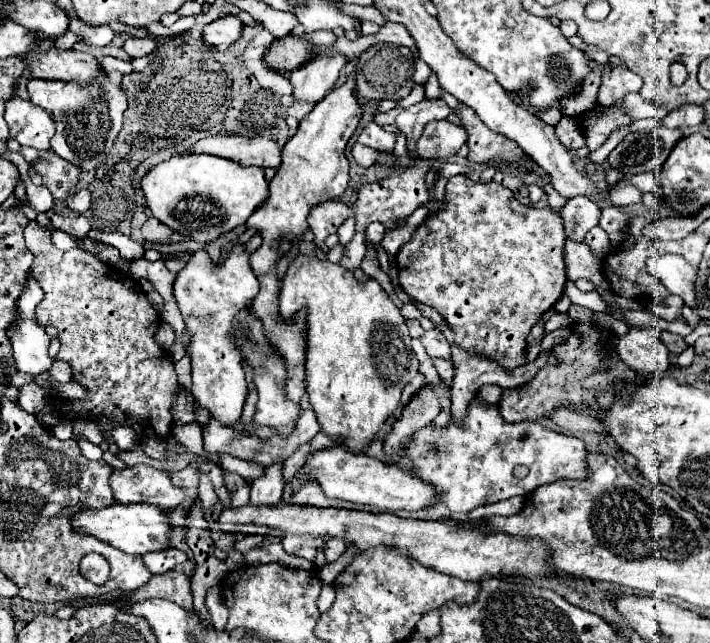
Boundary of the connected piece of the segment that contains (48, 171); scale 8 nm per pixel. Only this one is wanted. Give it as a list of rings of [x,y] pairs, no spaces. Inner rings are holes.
[[[43,151],[41,159],[33,163],[33,169],[41,175],[43,185],[51,191],[51,195],[59,201],[65,201],[75,193],[79,169],[71,163],[65,163],[59,155],[51,151]]]

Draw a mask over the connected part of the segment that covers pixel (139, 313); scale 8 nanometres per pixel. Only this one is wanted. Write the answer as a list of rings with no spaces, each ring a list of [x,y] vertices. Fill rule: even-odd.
[[[37,221],[27,225],[25,241],[27,249],[35,255],[31,273],[45,293],[45,299],[37,305],[39,323],[53,323],[59,329],[61,349],[55,359],[67,361],[73,371],[73,381],[83,385],[87,391],[83,399],[63,397],[63,401],[69,403],[71,411],[75,411],[75,415],[81,419],[91,421],[95,417],[107,417],[113,427],[131,427],[139,443],[151,437],[165,439],[173,429],[171,403],[179,383],[169,353],[163,351],[153,339],[161,319],[153,305],[147,301],[147,295],[141,293],[135,283],[123,281],[123,277],[119,277],[111,265],[101,263],[95,255],[83,249],[59,251],[51,241],[51,231],[41,227]]]

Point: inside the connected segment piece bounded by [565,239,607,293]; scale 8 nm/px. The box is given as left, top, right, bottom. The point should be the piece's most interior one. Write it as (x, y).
(580, 262)

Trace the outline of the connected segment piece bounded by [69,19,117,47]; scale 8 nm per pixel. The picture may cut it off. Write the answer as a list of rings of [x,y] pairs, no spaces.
[[[69,19],[71,21],[71,31],[73,33],[79,33],[83,35],[85,43],[91,43],[91,45],[99,45],[99,47],[105,47],[109,45],[113,39],[115,39],[115,31],[111,27],[85,27],[85,23],[81,23],[79,19]]]

